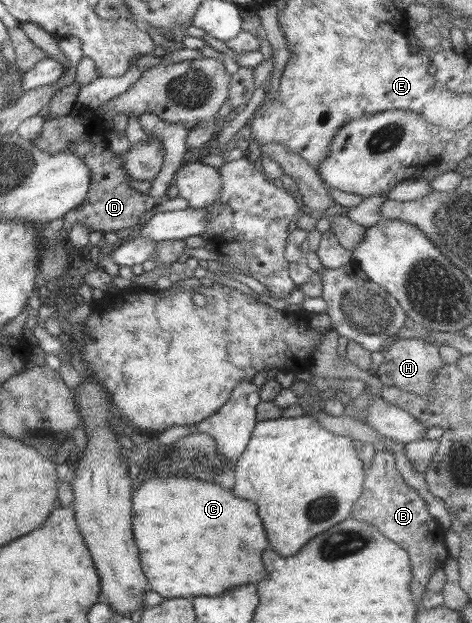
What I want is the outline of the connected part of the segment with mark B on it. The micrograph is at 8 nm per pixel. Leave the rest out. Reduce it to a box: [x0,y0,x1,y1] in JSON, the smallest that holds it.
[350,451,449,602]

